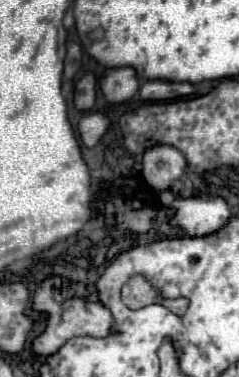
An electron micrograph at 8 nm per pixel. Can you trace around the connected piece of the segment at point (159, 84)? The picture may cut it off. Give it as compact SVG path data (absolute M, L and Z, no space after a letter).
M150 80L142 82L140 86L140 98L146 102L162 102L162 100L176 100L184 98L196 92L194 84L186 82L162 82L162 80Z

